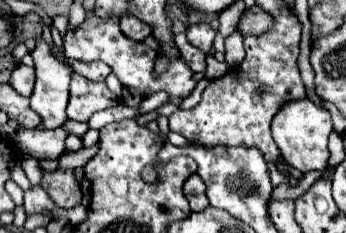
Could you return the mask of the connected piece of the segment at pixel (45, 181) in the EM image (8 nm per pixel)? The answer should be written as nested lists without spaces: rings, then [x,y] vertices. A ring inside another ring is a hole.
[[[56,169],[56,171],[42,171],[42,189],[50,195],[56,207],[72,209],[82,201],[80,185],[74,177],[74,169]]]

